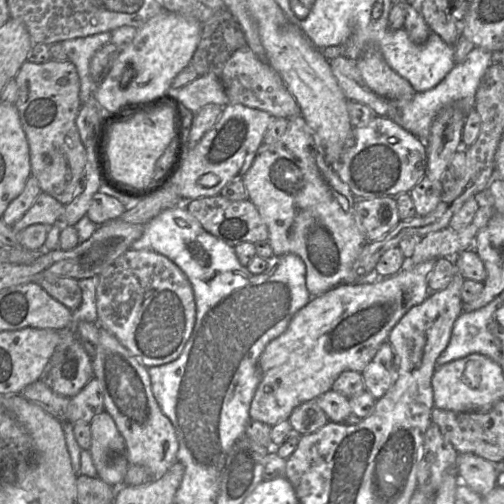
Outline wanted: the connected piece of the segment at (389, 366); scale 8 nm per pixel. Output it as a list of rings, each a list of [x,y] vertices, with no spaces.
[[[388,342],[382,343],[366,368],[362,372],[366,390],[376,400],[382,398],[397,379],[397,370],[394,365],[392,345]]]

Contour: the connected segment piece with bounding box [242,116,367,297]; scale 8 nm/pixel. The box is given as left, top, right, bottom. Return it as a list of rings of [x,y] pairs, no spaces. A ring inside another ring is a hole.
[[[302,116],[291,117],[288,119],[289,124],[285,133],[273,144],[262,143],[257,150],[256,156],[249,170],[245,173],[242,180],[248,193],[248,199],[257,207],[263,221],[266,223],[269,231],[268,243],[270,244],[273,255],[282,256],[293,253],[299,256],[306,266],[306,287],[312,297],[319,296],[334,288],[339,284],[354,283],[355,273],[353,272],[353,264],[359,254],[367,244],[367,240],[358,226],[358,217],[356,213],[356,198],[353,196],[350,188],[345,184],[332,166],[326,161],[324,154],[318,144],[317,139],[313,135],[309,126]]]

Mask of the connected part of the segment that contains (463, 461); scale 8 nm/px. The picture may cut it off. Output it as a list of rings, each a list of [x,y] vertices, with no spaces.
[[[459,454],[457,471],[459,480],[481,497],[497,486],[495,464],[475,454]]]

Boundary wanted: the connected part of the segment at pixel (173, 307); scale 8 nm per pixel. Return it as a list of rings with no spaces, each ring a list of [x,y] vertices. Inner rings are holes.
[[[130,248],[99,275],[97,313],[99,326],[110,331],[133,356],[150,368],[180,356],[195,325],[196,303],[191,283],[176,264],[154,251]]]

